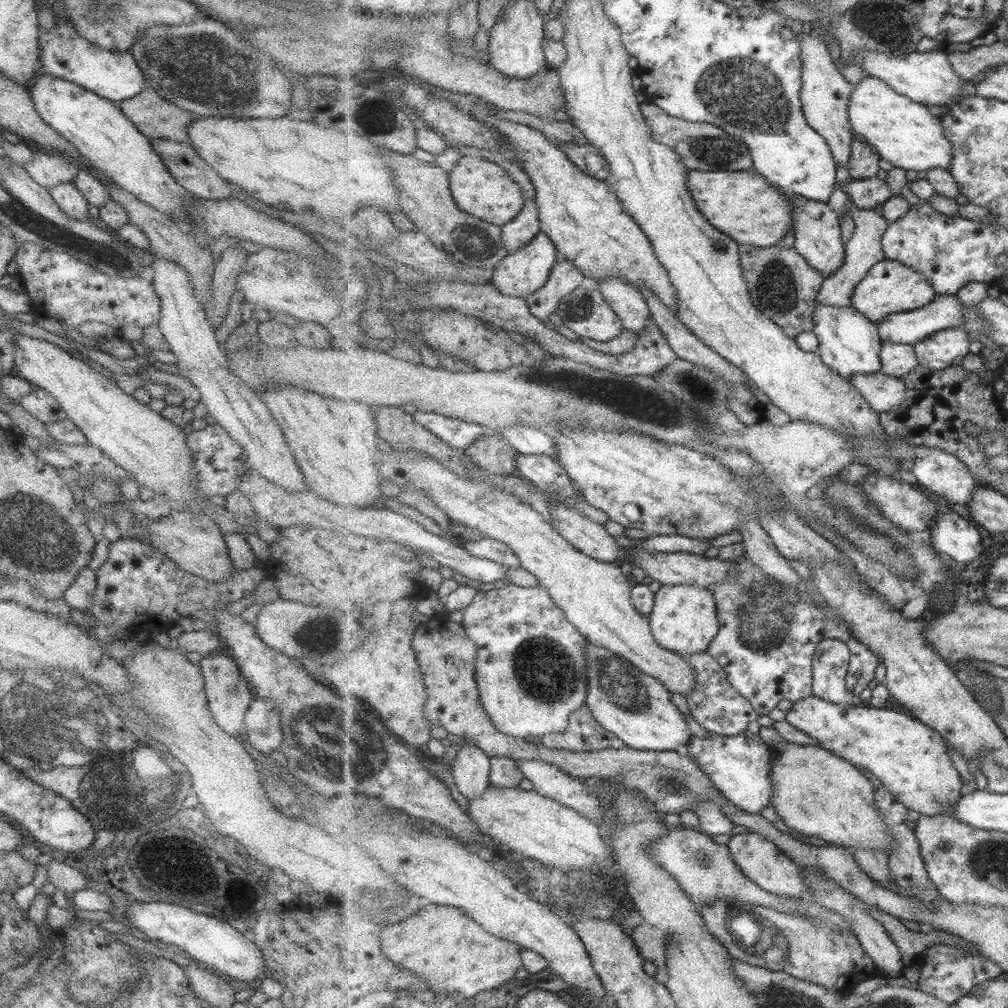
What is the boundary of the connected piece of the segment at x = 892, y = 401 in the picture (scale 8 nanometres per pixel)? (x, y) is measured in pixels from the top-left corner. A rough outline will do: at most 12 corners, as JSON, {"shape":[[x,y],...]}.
{"shape":[[881,371],[850,381],[879,414],[907,400],[906,381]]}

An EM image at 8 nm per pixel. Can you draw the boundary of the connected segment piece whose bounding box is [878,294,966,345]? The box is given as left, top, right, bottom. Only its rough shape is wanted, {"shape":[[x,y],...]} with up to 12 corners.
{"shape":[[957,295],[878,322],[883,341],[914,345],[966,321]]}

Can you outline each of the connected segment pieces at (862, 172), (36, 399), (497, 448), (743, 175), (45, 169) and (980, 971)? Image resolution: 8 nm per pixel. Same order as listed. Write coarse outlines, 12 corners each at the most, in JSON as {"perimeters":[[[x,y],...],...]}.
{"perimeters":[[[855,134],[847,166],[850,178],[877,177],[877,149]],[[34,386],[18,398],[43,425],[66,418],[57,400]],[[491,432],[466,451],[487,474],[516,472],[519,453]],[[692,170],[703,217],[769,248],[794,230],[788,195],[762,174]],[[35,147],[23,168],[47,189],[74,180],[81,166]],[[929,946],[918,988],[947,1004],[1004,974],[997,962]]]}

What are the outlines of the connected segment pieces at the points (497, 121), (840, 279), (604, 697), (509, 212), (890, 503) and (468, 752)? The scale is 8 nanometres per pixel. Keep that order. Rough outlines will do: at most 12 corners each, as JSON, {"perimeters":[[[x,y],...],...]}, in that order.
{"perimeters":[[[427,85],[512,144],[542,232],[591,279],[678,299],[617,191],[489,102]],[[846,192],[855,231],[846,259],[826,277],[819,303],[852,306],[851,295],[886,259],[882,240],[891,223],[859,209]],[[587,641],[596,721],[642,751],[693,736],[662,681]],[[461,157],[449,175],[459,209],[502,227],[525,207],[501,164]],[[867,475],[872,503],[903,532],[930,530],[937,504],[907,482]],[[458,741],[455,784],[475,799],[491,786],[492,757]]]}

